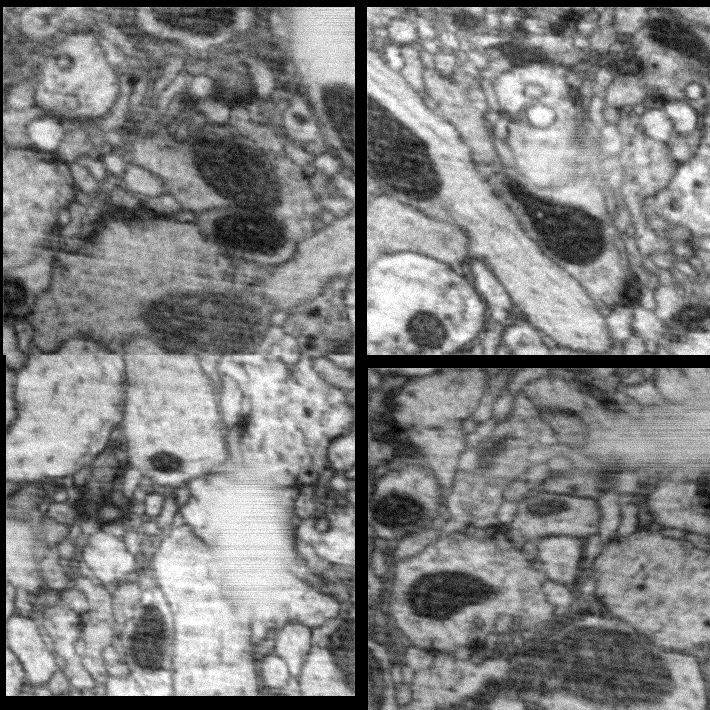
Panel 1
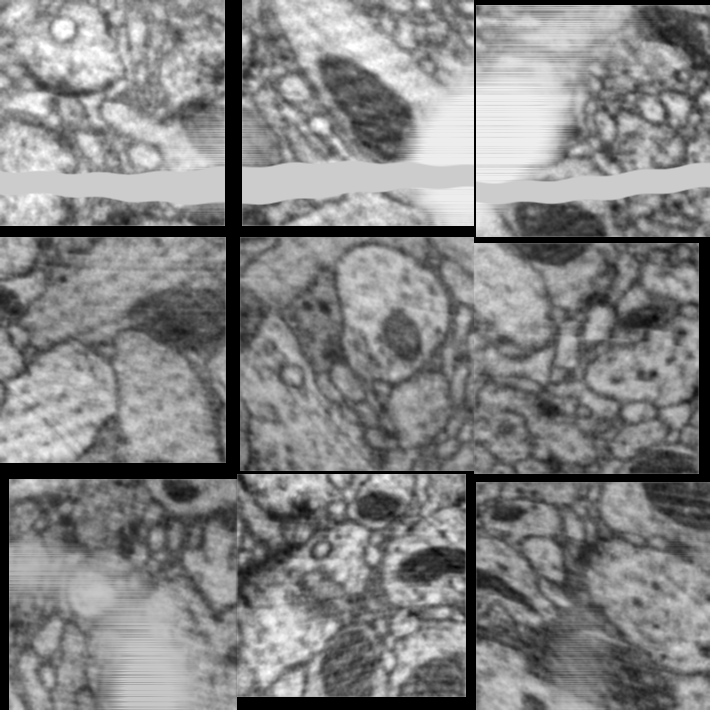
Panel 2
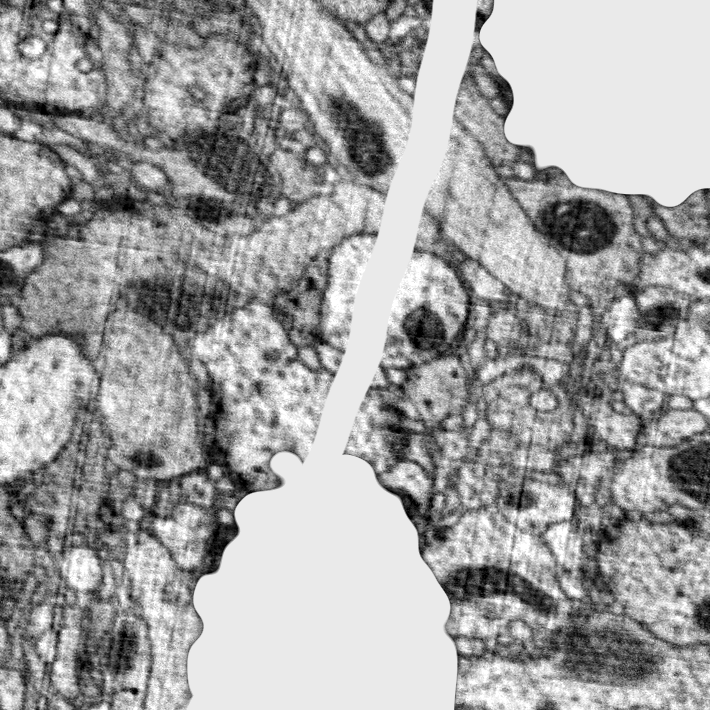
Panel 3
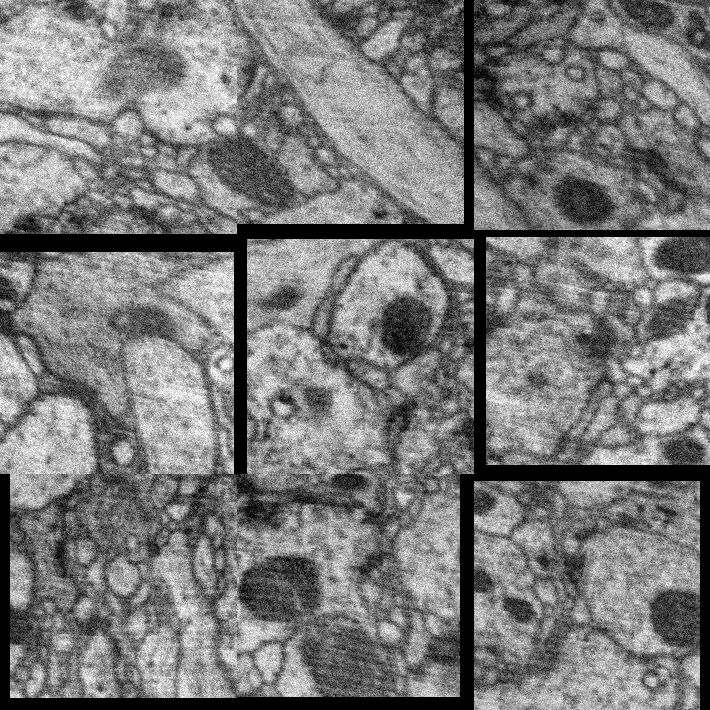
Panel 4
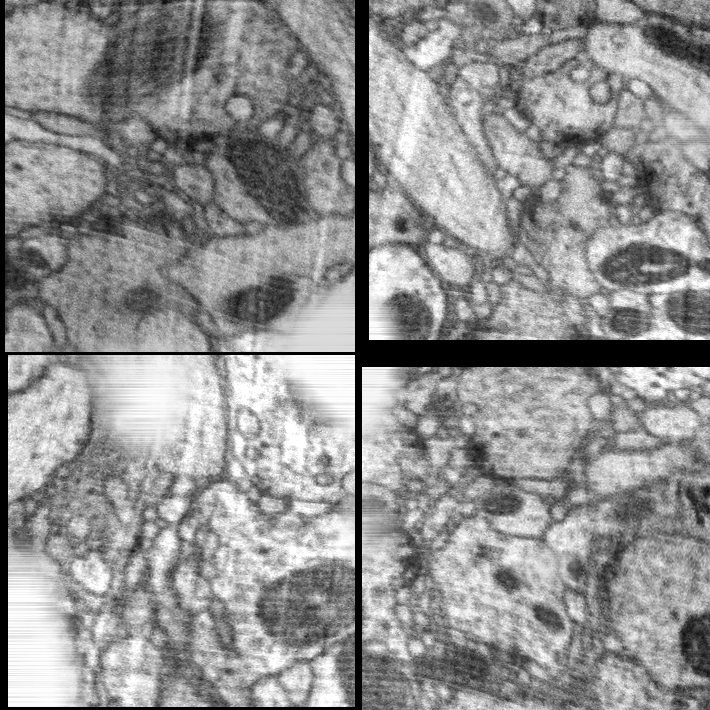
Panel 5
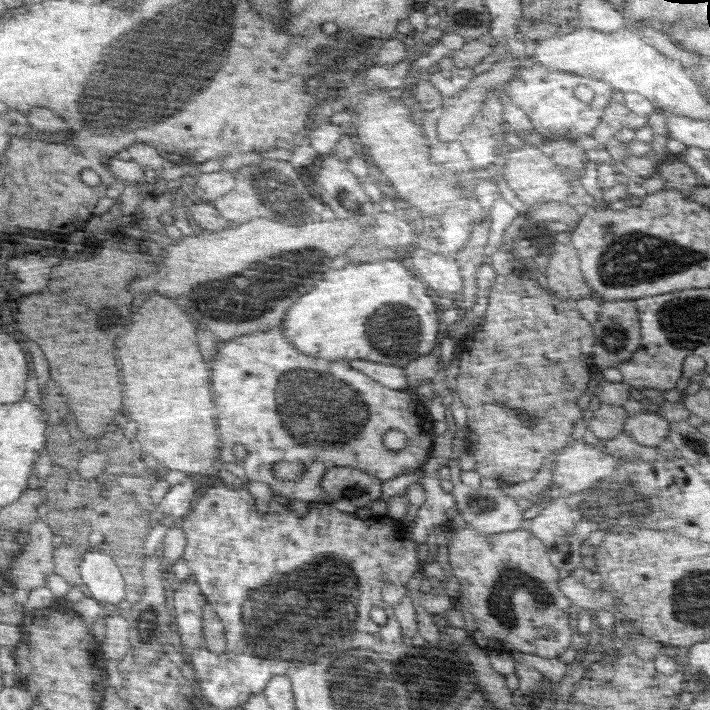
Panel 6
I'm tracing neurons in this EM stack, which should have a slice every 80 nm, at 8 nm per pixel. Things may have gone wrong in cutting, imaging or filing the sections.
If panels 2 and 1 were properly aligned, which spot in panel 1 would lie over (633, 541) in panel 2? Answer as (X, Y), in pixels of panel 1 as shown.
(663, 533)

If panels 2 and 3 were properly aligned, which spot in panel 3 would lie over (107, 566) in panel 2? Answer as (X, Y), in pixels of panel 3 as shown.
(88, 540)

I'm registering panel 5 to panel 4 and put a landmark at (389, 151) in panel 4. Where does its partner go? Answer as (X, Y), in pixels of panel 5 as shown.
(424, 161)

